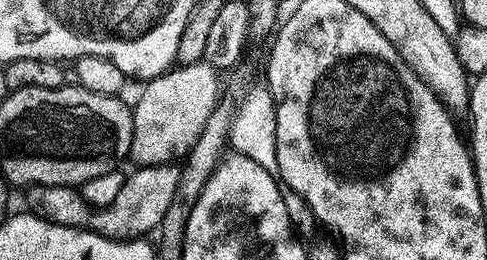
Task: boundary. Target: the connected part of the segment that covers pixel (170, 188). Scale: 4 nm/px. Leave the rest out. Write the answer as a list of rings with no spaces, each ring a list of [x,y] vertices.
[[[174,164],[165,166],[138,166],[129,175],[123,177],[120,193],[112,204],[95,209],[94,214],[86,218],[88,206],[80,197],[79,191],[72,186],[36,186],[29,191],[29,209],[47,222],[55,222],[61,226],[89,227],[95,232],[101,232],[107,238],[119,240],[129,236],[146,236],[149,230],[157,231],[162,222],[162,215],[172,202],[176,193],[179,167]]]

